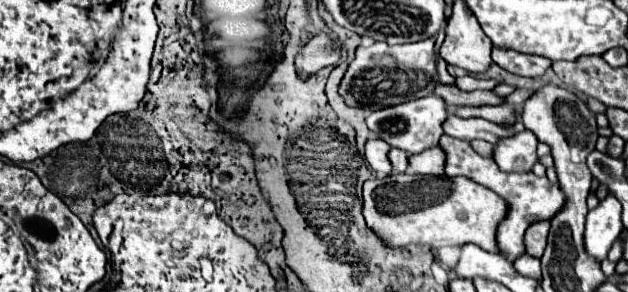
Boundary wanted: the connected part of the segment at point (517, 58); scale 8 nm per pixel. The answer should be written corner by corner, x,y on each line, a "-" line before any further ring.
493,48
493,62
519,76
539,76
553,64
553,60
547,60
545,56
531,56
503,48

